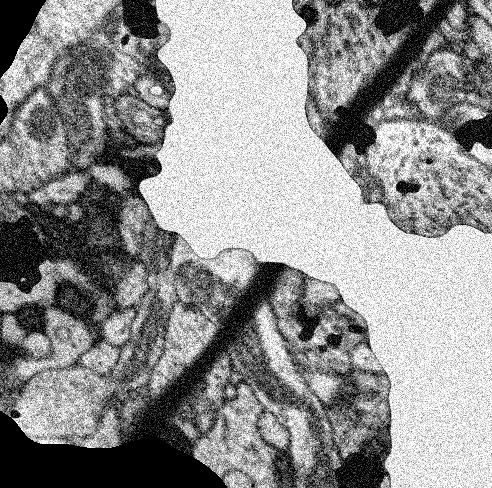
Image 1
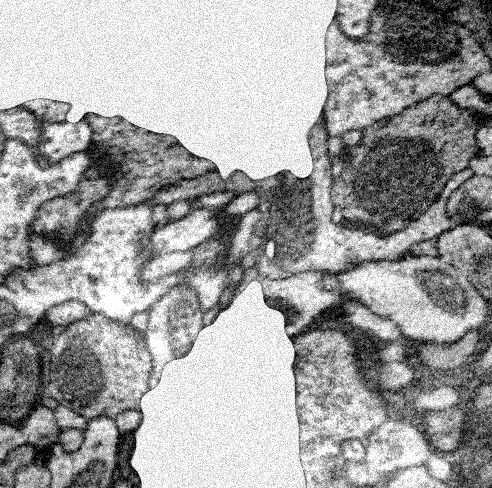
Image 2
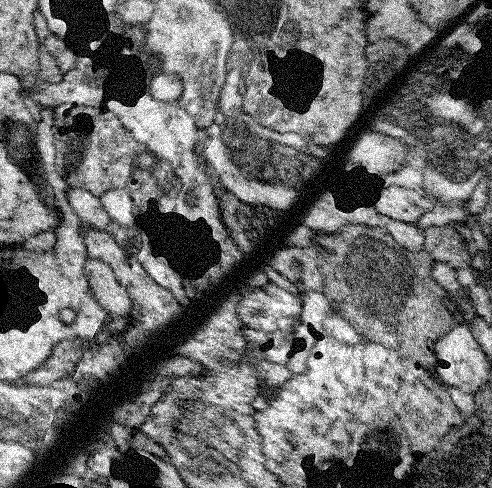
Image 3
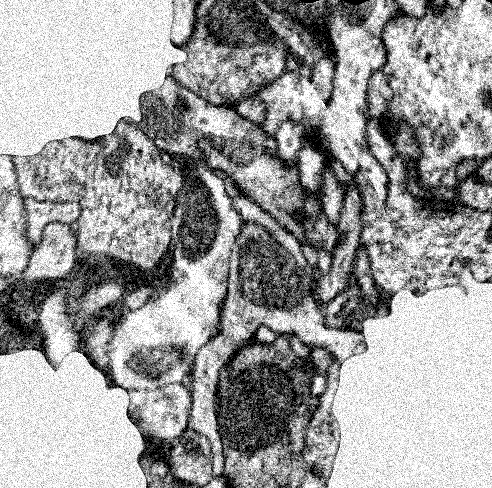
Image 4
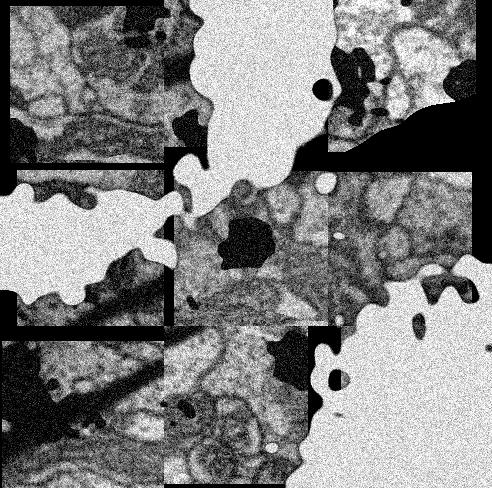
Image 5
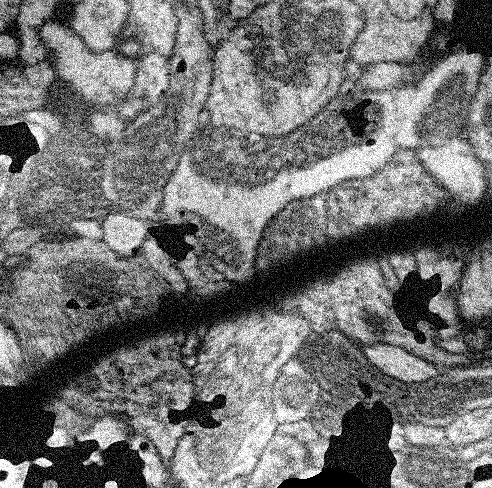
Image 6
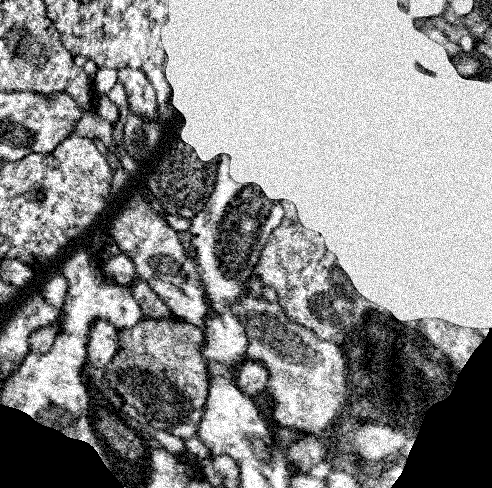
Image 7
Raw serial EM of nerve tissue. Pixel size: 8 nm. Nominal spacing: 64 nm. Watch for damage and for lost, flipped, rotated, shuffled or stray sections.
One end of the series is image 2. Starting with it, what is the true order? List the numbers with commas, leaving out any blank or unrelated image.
2, 4, 7, 3, 1, 5, 6

